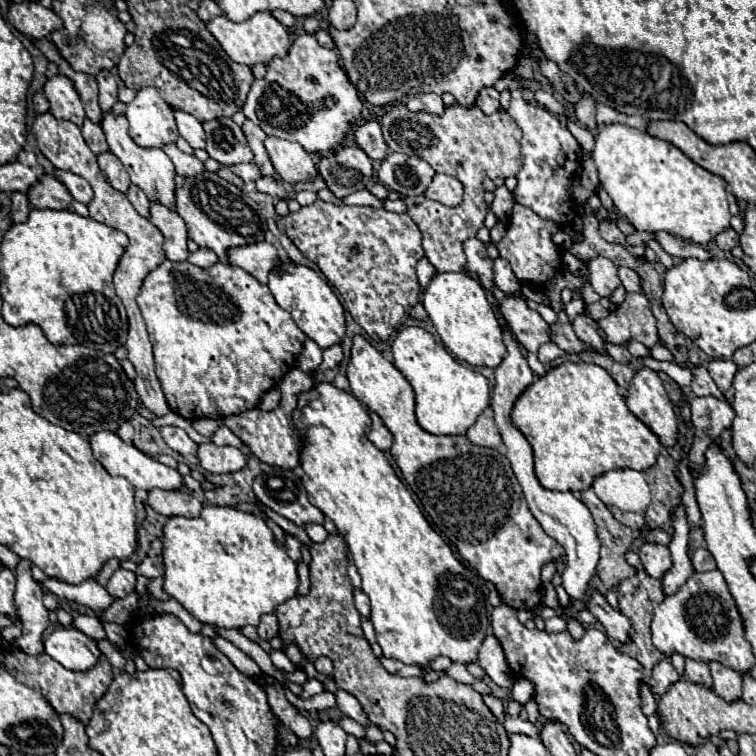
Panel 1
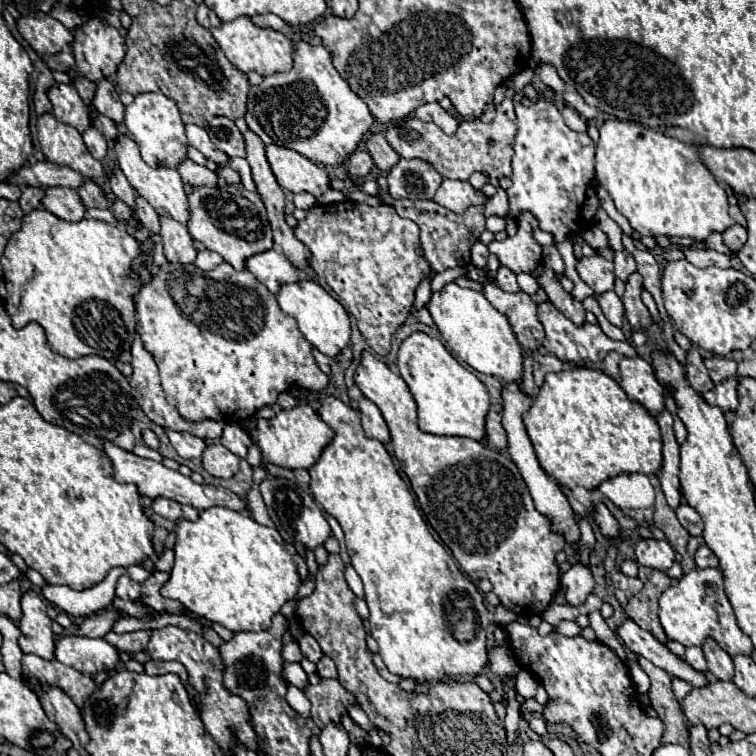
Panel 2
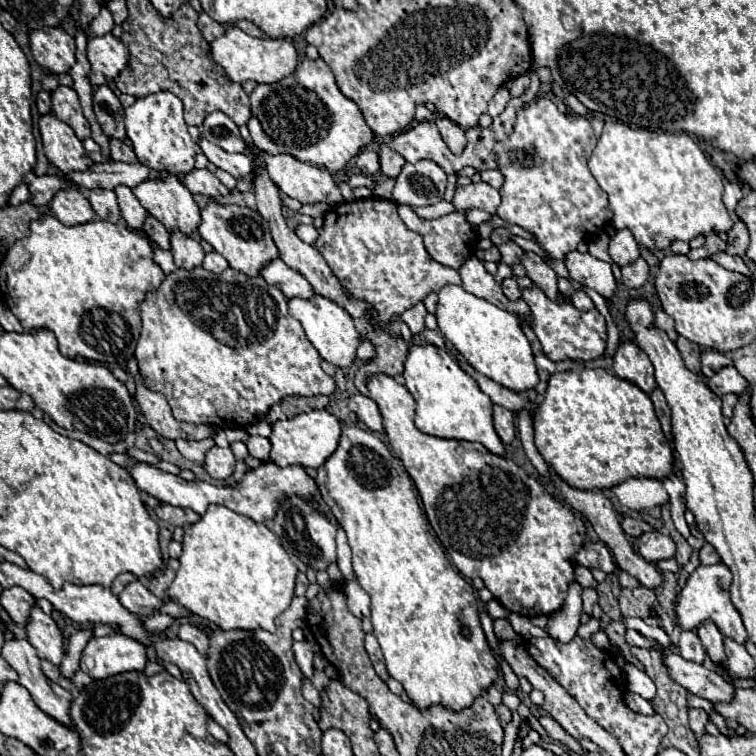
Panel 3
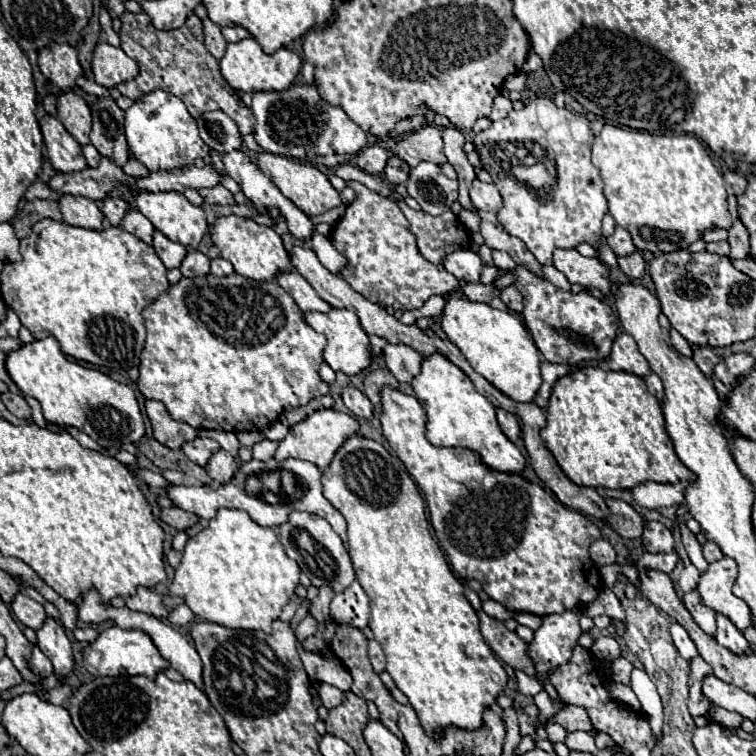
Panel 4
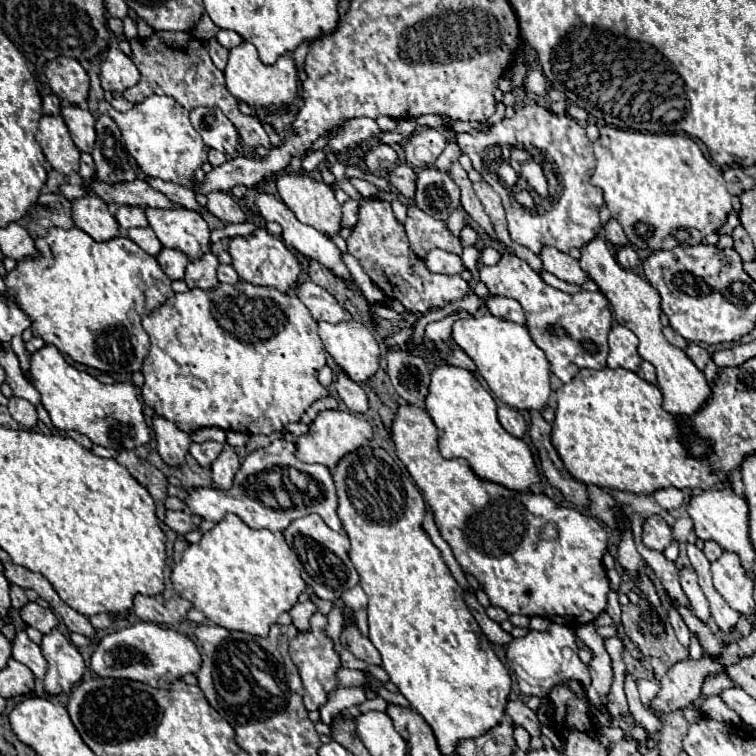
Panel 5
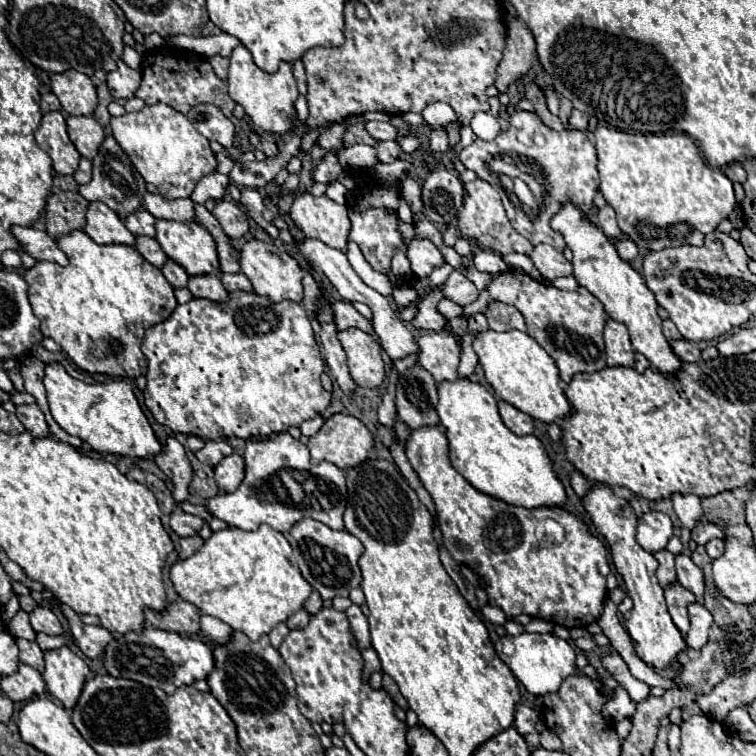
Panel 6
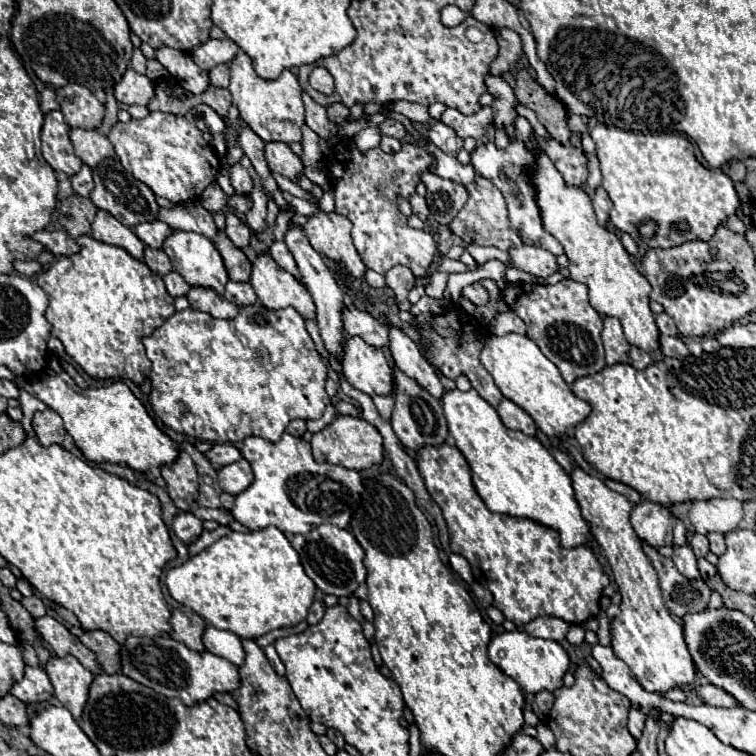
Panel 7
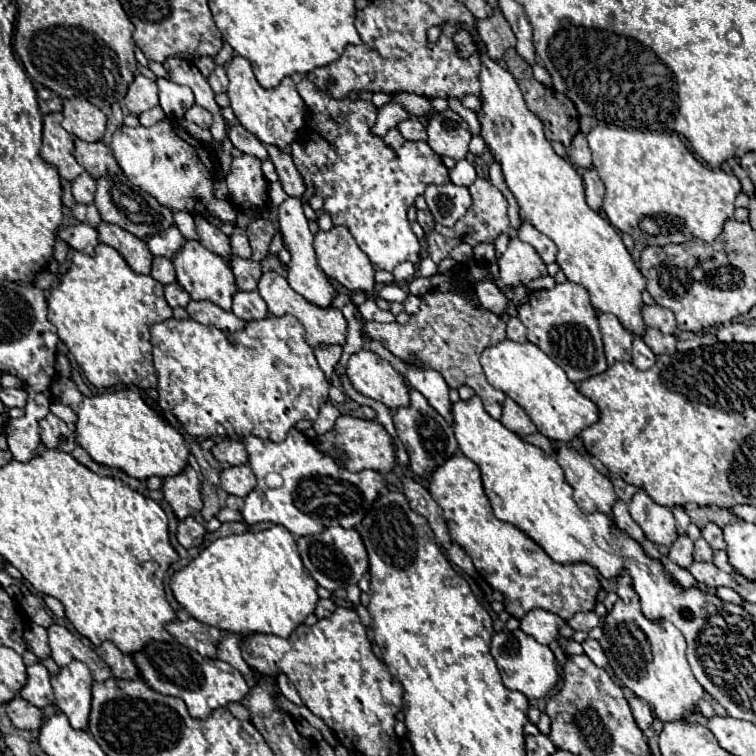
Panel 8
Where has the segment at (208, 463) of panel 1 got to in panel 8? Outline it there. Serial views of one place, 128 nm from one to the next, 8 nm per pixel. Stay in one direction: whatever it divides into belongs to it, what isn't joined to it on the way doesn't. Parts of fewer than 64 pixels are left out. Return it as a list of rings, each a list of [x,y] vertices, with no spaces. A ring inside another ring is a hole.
[[[248,464],[228,466],[220,472],[220,484],[228,494],[244,498],[256,486],[256,478]]]

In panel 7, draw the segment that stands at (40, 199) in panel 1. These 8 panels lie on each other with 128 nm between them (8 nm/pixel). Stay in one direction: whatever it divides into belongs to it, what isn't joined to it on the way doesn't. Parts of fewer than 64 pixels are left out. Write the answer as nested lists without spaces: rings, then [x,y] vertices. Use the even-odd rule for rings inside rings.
[[[104,210],[96,212],[96,218],[92,222],[92,238],[104,244],[120,246],[128,250],[136,260],[142,260],[144,242],[134,234],[132,228],[120,224],[112,214],[106,214]]]

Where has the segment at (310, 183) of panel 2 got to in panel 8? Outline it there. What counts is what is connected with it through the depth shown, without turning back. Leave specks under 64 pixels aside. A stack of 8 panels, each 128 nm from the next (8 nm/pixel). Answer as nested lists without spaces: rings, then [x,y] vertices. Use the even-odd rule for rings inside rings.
[[[332,226],[328,232],[318,230],[314,236],[314,250],[316,250],[318,264],[322,266],[324,274],[340,282],[344,288],[352,292],[372,292],[374,290],[374,268],[368,256],[354,242],[346,226]]]

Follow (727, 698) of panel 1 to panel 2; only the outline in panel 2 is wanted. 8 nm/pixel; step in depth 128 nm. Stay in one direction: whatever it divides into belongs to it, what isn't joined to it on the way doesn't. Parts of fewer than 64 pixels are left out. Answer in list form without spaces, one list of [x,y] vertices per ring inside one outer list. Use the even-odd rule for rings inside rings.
[[[706,642],[706,646],[702,646],[704,654],[706,654],[706,662],[708,662],[708,670],[718,678],[718,680],[730,680],[734,678],[734,664],[732,658],[720,648],[714,646],[714,642]]]

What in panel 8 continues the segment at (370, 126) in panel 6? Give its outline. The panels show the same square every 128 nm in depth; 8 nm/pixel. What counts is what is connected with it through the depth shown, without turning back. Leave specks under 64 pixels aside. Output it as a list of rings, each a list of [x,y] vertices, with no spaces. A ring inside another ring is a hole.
[[[406,118],[396,128],[406,140],[426,140],[426,130],[418,118]]]

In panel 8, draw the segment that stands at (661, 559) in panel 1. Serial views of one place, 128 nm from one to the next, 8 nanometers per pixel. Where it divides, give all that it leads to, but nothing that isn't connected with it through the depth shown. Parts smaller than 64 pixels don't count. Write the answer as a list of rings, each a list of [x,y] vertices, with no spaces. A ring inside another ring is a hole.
[[[638,490],[634,494],[628,510],[634,522],[644,530],[646,538],[650,538],[650,542],[670,546],[678,538],[672,512],[666,506],[656,504],[644,490]]]

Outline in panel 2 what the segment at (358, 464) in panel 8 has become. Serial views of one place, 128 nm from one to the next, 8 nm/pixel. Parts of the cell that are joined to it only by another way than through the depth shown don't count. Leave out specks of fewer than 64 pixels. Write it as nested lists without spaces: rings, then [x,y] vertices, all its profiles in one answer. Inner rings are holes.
[[[298,404],[290,410],[278,412],[274,418],[252,418],[256,424],[252,430],[248,430],[248,436],[252,442],[260,448],[262,458],[274,466],[296,470],[296,468],[310,468],[320,458],[322,450],[328,446],[330,438],[334,436],[330,426],[322,422],[310,404]]]

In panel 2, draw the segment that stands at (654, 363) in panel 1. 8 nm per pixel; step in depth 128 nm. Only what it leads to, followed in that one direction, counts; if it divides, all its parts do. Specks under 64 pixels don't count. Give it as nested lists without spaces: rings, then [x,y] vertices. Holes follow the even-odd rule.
[[[544,302],[544,304],[538,304],[538,318],[540,322],[544,324],[544,332],[546,332],[546,338],[544,338],[544,348],[548,352],[552,352],[556,358],[560,358],[562,362],[600,362],[604,360],[604,356],[612,350],[628,356],[628,358],[636,358],[638,352],[634,350],[634,346],[630,342],[616,342],[616,340],[610,340],[602,330],[600,326],[596,324],[590,324],[586,322],[584,326],[574,326],[562,312],[558,312],[550,302]]]

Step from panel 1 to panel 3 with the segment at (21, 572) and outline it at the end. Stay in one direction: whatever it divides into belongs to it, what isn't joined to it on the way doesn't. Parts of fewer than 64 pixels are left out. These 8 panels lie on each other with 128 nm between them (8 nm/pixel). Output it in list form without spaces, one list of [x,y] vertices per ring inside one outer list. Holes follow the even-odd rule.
[[[32,606],[30,610],[30,620],[26,624],[28,632],[28,642],[36,648],[38,656],[52,662],[60,664],[64,658],[64,638],[52,620],[52,616],[44,614],[40,606]]]

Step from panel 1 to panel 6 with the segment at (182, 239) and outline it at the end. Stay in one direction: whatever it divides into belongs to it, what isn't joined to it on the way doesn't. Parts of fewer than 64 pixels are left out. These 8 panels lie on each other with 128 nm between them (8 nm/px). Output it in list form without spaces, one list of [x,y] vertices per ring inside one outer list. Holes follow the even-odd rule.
[[[200,274],[200,276],[190,276],[188,280],[188,290],[196,298],[208,298],[214,302],[224,302],[228,298],[228,292],[224,290],[218,274]]]

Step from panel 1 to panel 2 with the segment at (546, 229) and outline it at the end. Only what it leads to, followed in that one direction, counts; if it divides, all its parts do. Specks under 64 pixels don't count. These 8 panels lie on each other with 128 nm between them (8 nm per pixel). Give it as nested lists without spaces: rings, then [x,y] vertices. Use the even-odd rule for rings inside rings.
[[[530,212],[518,214],[518,230],[504,242],[492,240],[488,250],[500,258],[500,264],[510,268],[514,274],[532,274],[542,264],[542,246],[534,240],[534,228],[538,220]]]

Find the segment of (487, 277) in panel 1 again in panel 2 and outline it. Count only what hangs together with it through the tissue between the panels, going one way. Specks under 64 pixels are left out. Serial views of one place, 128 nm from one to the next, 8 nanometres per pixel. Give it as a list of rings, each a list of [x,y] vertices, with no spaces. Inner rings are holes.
[[[476,242],[474,246],[472,246],[472,258],[470,258],[470,262],[474,264],[474,266],[478,266],[478,268],[484,268],[486,266],[486,262],[488,262],[488,248],[482,244],[482,242]]]

